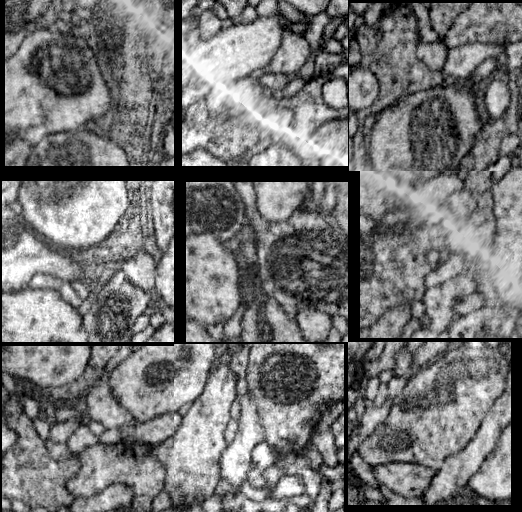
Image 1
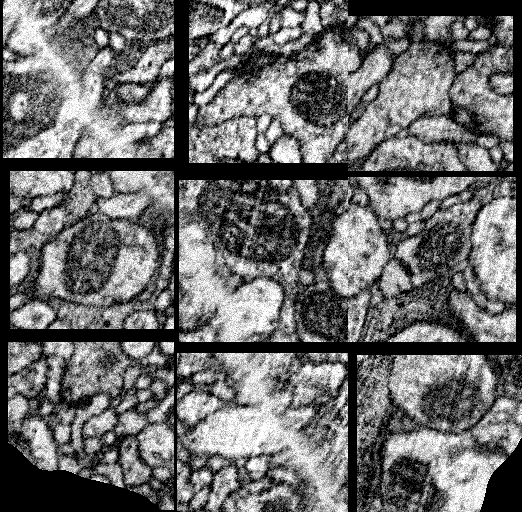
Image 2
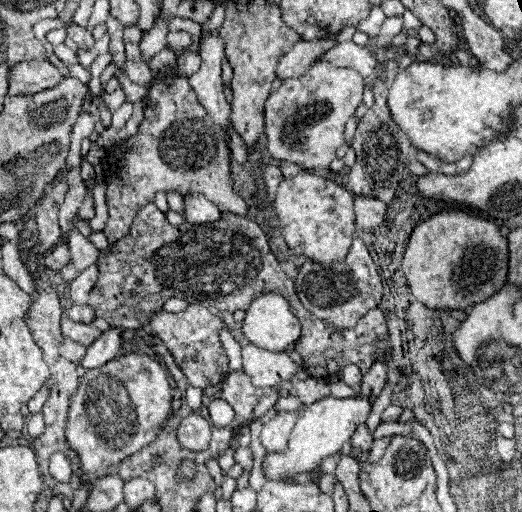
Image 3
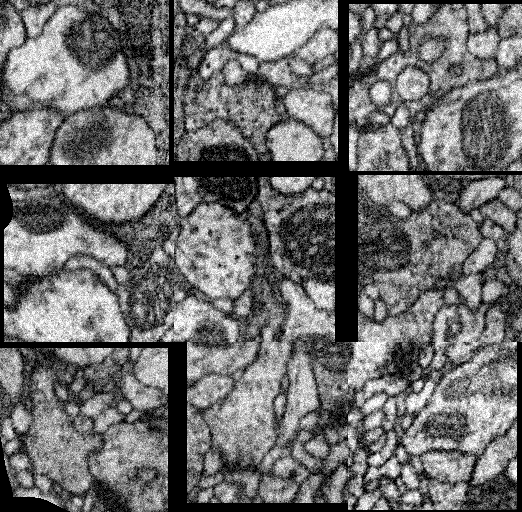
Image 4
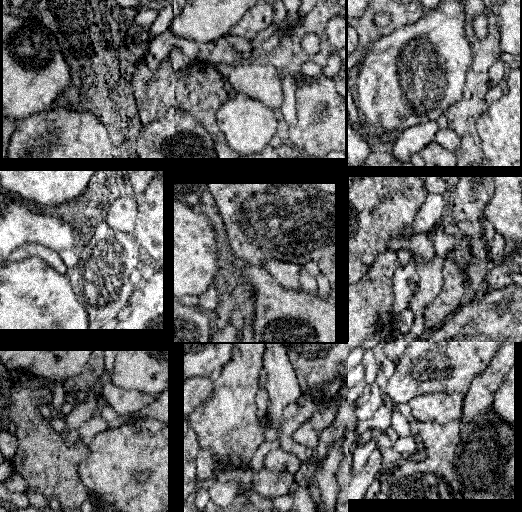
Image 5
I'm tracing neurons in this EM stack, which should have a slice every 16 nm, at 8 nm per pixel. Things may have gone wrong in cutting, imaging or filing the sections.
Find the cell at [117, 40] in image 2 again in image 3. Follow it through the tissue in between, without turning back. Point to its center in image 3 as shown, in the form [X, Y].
[9, 232]

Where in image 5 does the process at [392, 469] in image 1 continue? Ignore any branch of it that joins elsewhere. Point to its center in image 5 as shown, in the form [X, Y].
[444, 408]

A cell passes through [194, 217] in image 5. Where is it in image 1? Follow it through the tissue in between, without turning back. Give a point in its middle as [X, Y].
[204, 279]

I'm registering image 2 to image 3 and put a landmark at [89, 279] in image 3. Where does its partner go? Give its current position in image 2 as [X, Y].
[145, 131]

